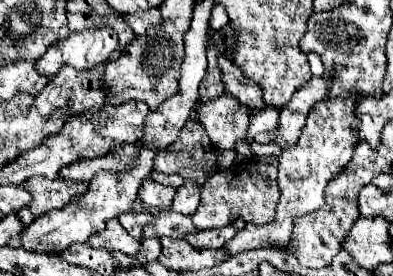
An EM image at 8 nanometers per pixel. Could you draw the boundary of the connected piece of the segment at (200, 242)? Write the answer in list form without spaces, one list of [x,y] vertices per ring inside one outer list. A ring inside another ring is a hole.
[[[241,219],[225,225],[225,227],[219,227],[219,229],[209,229],[209,231],[197,231],[195,235],[187,235],[185,239],[197,247],[197,249],[221,249],[225,247],[225,243],[229,239],[233,239],[233,235],[237,235],[237,231],[243,227],[245,223]]]

